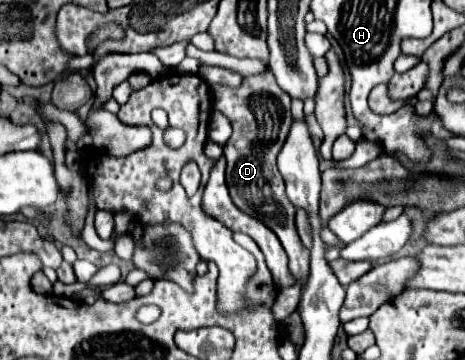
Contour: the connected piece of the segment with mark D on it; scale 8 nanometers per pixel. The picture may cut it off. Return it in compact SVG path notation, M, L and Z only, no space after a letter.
M267 69L257 75L243 77L239 87L229 87L225 83L215 83L209 87L211 103L217 111L221 111L233 125L233 135L223 147L223 155L227 159L227 187L231 199L239 209L263 221L281 241L283 249L289 255L289 269L295 279L307 281L309 269L309 249L305 249L299 241L295 229L295 209L285 195L283 177L277 169L277 155L283 147L289 129L293 125L291 117L291 97L279 89L273 73Z

